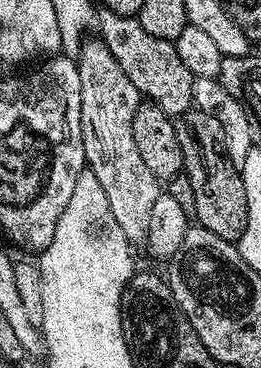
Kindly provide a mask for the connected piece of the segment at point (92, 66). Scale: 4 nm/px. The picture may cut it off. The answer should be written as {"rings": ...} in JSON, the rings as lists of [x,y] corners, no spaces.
{"rings":[[[87,38],[76,52],[76,62],[80,73],[80,117],[86,167],[96,177],[96,181],[100,181],[104,197],[108,197],[108,209],[114,218],[114,226],[119,227],[131,241],[145,240],[150,228],[152,205],[156,205],[156,197],[160,194],[160,180],[152,173],[152,169],[148,169],[148,165],[144,165],[140,149],[136,149],[136,137],[132,137],[132,117],[136,117],[140,102],[138,90],[132,81],[128,81],[124,69],[120,69],[120,64],[116,62],[116,57],[108,53],[101,38]]]}

